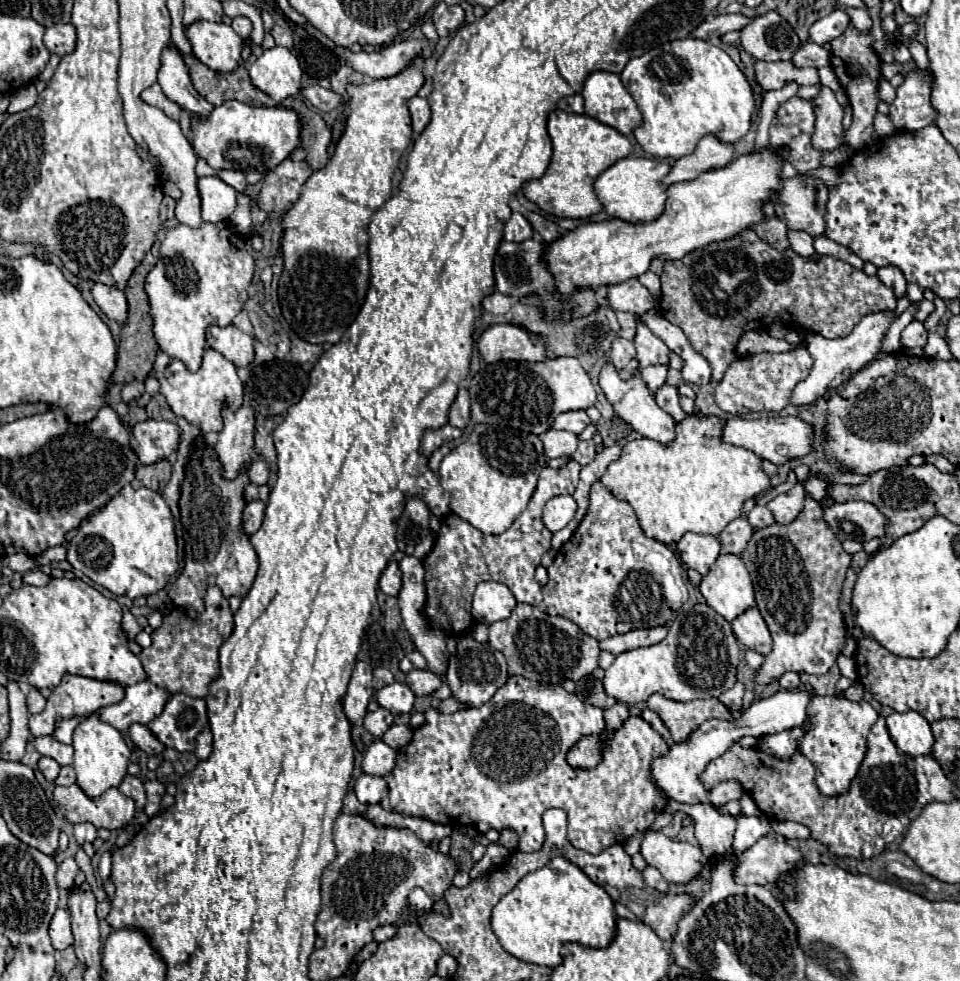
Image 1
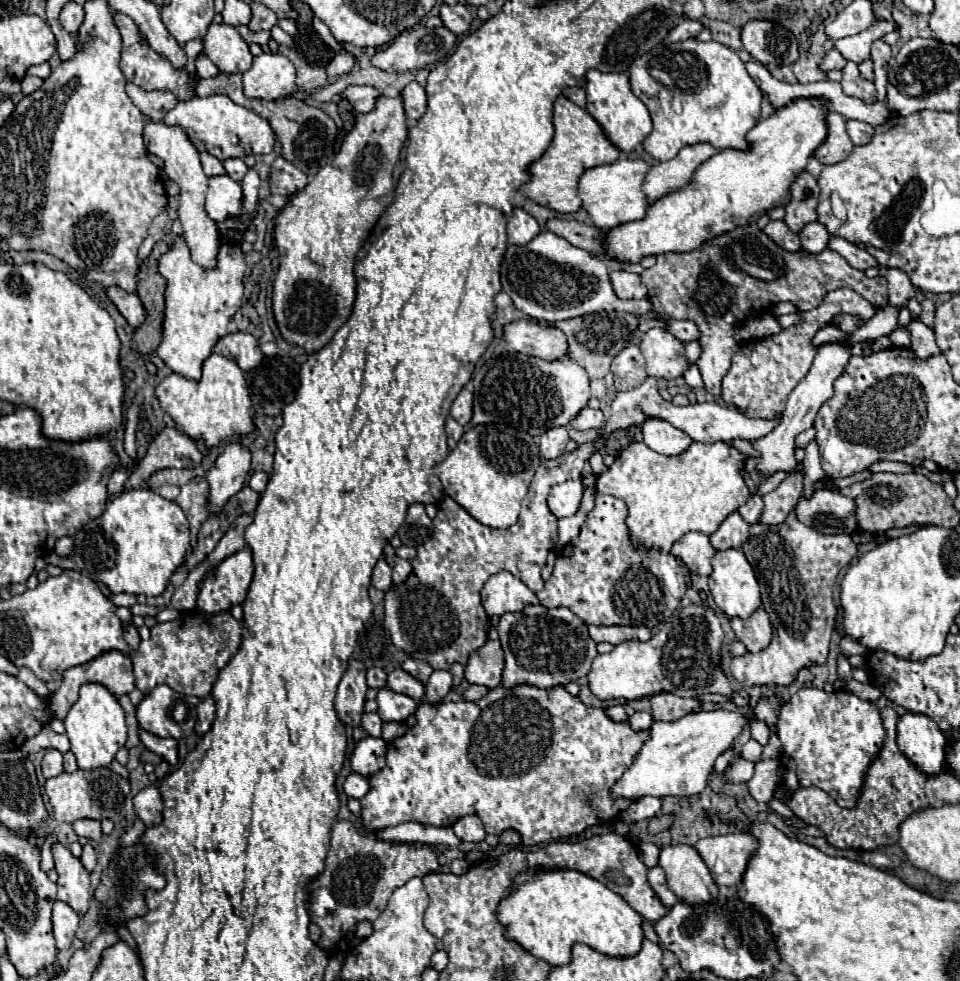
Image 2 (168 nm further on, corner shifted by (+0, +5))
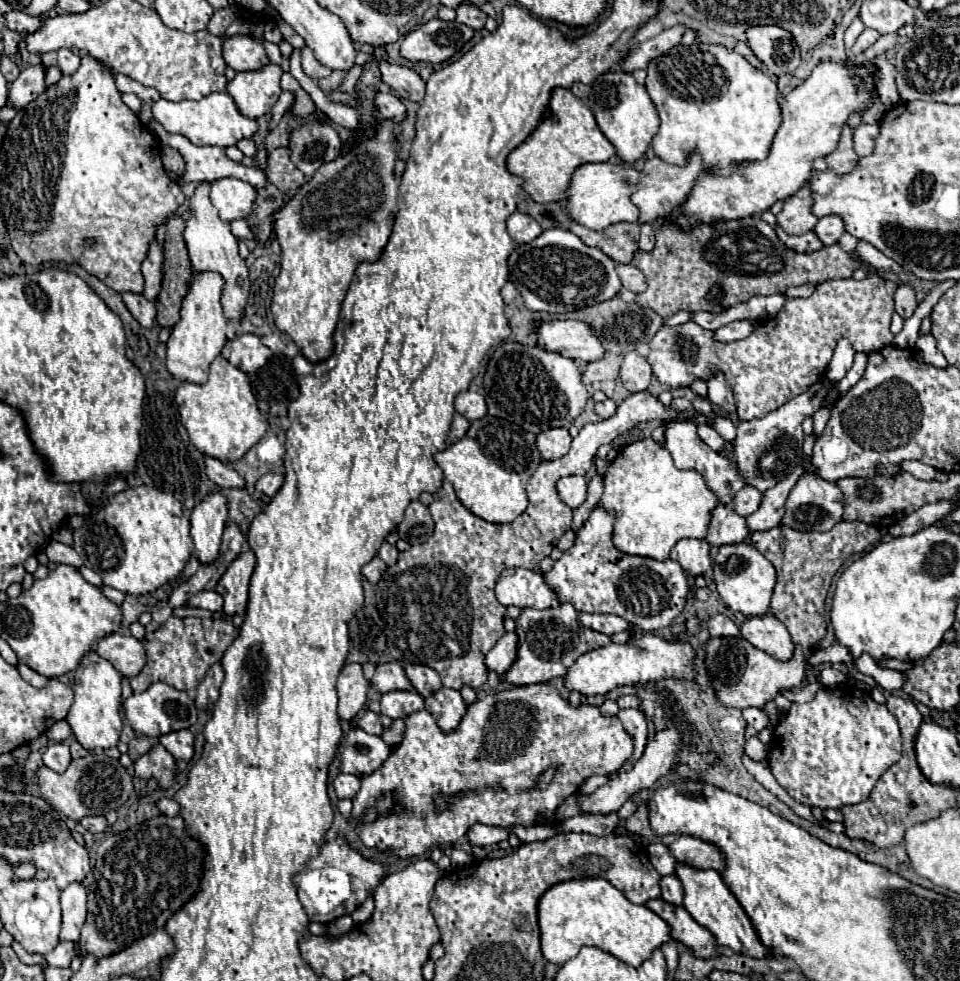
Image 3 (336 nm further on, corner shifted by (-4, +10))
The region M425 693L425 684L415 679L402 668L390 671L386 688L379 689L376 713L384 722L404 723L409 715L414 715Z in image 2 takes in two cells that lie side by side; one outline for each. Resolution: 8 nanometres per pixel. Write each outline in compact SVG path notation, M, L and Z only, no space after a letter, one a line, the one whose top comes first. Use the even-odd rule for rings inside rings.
M402 668L390 671L387 675L386 688L408 695L408 697L417 700L419 703L422 702L425 693L425 684L420 683L420 680L415 679Z
M389 688L379 689L376 695L379 707L376 713L384 722L404 723L409 715L414 715L419 702L403 693L391 691Z

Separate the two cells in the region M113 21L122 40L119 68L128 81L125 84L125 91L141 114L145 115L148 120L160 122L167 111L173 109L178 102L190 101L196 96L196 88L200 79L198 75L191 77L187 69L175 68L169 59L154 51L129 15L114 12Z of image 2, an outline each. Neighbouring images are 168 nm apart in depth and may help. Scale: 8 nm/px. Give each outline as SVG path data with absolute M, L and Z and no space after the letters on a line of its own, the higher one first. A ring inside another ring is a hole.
M114 12L113 21L121 35L121 60L119 68L123 71L126 81L134 83L145 91L169 91L177 97L177 101L190 101L196 96L196 88L200 77L191 77L185 68L175 68L169 59L154 51L146 41L137 24L130 19L129 15Z
M131 82L125 84L125 91L141 114L156 122L162 121L167 111L178 103L177 97L169 91L145 91Z

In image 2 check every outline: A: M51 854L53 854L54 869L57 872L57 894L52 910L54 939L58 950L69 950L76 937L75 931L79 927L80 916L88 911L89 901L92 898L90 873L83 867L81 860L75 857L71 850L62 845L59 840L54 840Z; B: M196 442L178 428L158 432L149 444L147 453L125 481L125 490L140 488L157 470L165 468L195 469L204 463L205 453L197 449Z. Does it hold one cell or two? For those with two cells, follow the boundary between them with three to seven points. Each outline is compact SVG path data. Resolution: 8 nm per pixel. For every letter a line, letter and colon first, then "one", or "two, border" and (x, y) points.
A: two, border (56, 900), (66, 902), (80, 915)
B: one

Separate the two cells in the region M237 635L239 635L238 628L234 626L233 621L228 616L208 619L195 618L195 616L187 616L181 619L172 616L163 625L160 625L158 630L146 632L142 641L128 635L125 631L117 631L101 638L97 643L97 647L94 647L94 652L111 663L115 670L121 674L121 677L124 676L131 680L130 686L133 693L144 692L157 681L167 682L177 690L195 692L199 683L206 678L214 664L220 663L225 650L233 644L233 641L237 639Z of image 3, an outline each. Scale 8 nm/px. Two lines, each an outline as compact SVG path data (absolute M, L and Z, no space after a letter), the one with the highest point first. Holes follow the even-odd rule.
M172 616L163 625L160 625L158 630L146 632L143 637L142 643L146 652L146 664L135 678L130 679L132 692L144 692L157 681L167 682L177 690L195 692L199 683L206 678L214 664L220 663L225 650L233 644L233 641L237 639L237 635L239 635L238 628L234 626L233 621L228 616L208 619L195 618L195 616L187 616L181 619Z
M117 631L101 638L94 652L114 666L121 677L133 679L146 664L146 652L142 641L125 631Z

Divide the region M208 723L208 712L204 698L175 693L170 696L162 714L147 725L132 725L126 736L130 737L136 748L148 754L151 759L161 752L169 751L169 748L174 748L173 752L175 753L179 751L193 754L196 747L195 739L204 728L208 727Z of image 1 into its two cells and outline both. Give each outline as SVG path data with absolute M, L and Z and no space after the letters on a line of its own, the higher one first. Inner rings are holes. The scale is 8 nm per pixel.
M172 694L163 713L147 724L149 731L163 743L165 750L191 753L195 751L198 734L208 727L209 719L204 698L188 694Z
M132 725L129 727L126 736L130 737L130 740L132 740L136 748L148 754L151 759L154 759L154 756L161 754L161 752L166 752L163 743L157 740L146 725Z

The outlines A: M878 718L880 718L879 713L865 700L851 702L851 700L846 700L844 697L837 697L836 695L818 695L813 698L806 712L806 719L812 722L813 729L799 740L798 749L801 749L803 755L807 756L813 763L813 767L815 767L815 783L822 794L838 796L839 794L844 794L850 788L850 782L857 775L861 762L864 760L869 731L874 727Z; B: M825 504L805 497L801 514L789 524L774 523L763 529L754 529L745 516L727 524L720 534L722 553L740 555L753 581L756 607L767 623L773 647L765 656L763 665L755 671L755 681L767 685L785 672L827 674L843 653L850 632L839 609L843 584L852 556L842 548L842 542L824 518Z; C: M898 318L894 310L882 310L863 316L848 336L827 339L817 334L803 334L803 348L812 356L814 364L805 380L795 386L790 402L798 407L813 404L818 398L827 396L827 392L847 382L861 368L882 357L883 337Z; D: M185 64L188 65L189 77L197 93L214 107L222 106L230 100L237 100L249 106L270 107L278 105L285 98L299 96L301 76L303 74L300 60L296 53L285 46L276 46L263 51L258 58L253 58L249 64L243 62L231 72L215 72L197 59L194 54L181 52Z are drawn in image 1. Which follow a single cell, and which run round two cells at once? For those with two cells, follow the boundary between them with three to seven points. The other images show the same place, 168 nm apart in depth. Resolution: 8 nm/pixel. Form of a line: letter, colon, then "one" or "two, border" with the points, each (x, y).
A: one
B: two, border (755, 529), (747, 542), (740, 555)
C: one
D: two, border (247, 64), (250, 81), (279, 103)

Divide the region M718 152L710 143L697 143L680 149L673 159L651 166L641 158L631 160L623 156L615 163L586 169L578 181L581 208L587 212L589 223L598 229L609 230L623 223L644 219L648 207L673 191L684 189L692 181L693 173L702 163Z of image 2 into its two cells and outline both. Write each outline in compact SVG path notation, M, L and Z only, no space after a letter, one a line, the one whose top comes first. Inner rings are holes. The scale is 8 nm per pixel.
M697 143L681 148L673 159L651 166L642 186L649 206L669 193L687 187L697 167L717 152L710 143Z
M623 156L615 163L586 169L578 181L578 196L581 208L587 212L589 223L598 229L609 230L623 223L644 219L649 204L642 186L649 168L650 165L641 158L631 160Z

